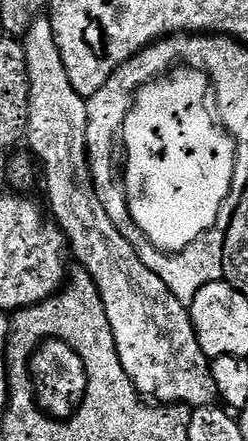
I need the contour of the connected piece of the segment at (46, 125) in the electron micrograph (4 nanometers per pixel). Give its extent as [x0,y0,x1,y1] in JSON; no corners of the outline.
[22,16,219,408]

